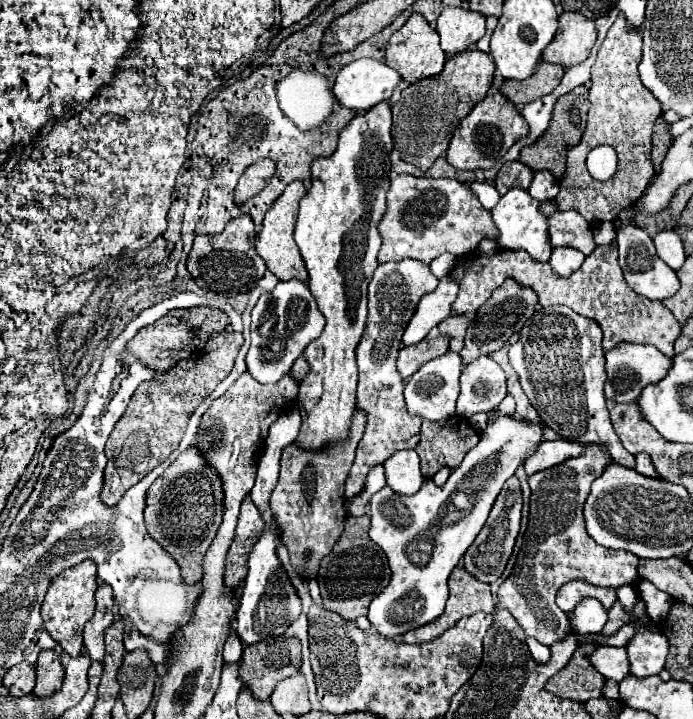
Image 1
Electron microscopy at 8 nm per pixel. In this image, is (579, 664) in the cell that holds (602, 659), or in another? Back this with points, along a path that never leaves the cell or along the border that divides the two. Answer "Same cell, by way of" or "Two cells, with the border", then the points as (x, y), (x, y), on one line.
Two cells, with the border (601, 645), (600, 649), (595, 650), (590, 659), (595, 670), (600, 672), (606, 679)

